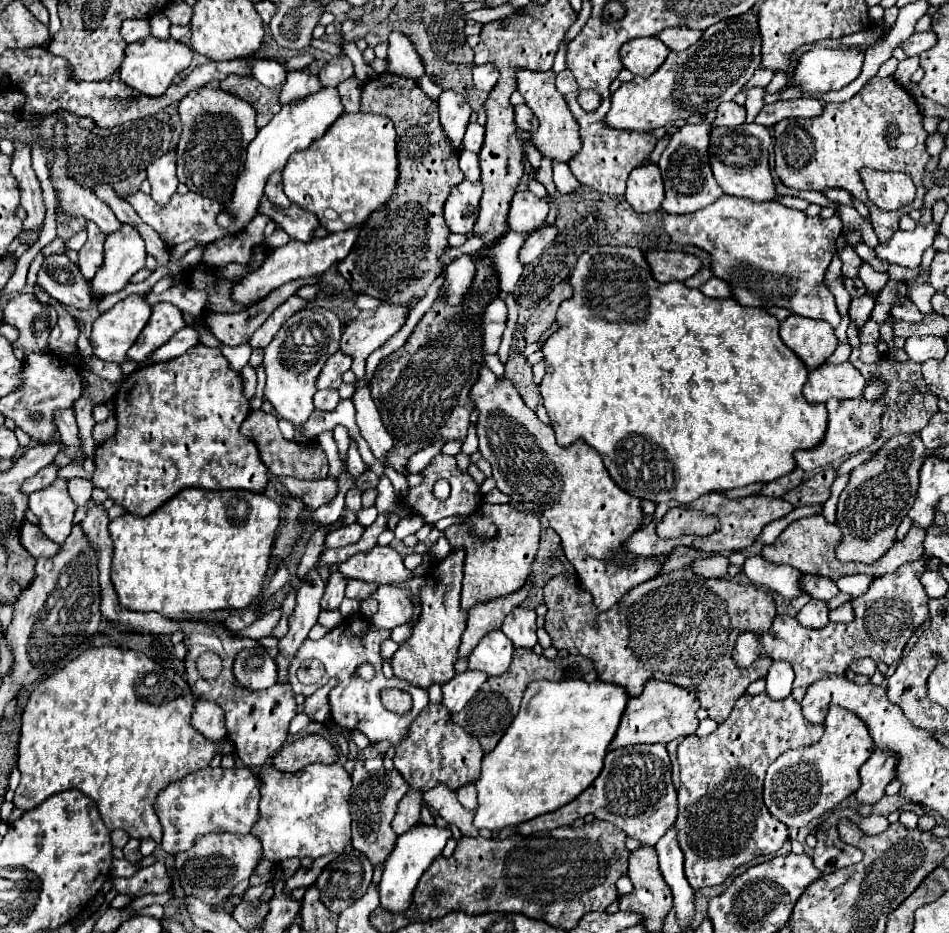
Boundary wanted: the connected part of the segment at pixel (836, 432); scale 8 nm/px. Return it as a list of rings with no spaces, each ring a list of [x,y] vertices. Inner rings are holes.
[[[830,398],[826,402],[828,408],[828,432],[822,440],[822,444],[818,448],[814,448],[814,454],[802,454],[796,452],[794,460],[802,470],[814,470],[814,468],[824,468],[828,464],[832,464],[834,460],[848,456],[848,454],[856,454],[860,450],[866,450],[882,432],[882,414],[886,412],[886,404],[878,398],[878,400],[866,400],[866,398],[856,398],[856,400],[838,400],[838,398]]]

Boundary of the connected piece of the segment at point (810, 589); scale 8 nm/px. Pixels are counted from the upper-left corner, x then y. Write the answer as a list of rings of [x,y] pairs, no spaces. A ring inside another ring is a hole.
[[[804,574],[802,584],[804,584],[804,594],[818,600],[830,600],[838,594],[838,588],[830,578],[822,578],[816,574]]]

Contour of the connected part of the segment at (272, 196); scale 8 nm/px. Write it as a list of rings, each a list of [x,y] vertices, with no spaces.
[[[278,170],[278,174],[270,174],[270,178],[266,182],[264,194],[268,196],[268,200],[272,200],[274,204],[278,204],[282,208],[288,208],[290,206],[290,200],[282,192],[282,174],[280,174],[280,170]]]

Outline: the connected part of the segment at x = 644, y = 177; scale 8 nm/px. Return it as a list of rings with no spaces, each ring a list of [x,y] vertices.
[[[656,164],[638,166],[630,172],[628,186],[624,192],[626,202],[638,214],[648,214],[660,210],[664,200],[664,184]]]

